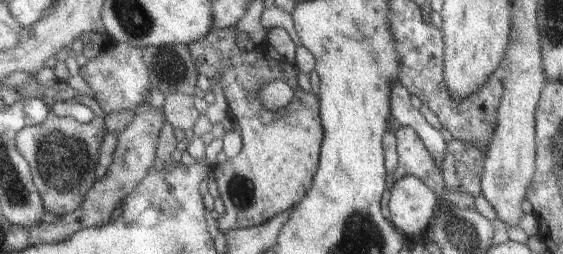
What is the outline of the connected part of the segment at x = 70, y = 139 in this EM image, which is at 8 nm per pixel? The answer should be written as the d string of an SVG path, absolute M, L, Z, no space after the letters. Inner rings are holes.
M32 74L19 88L22 96L42 98L51 108L50 118L44 121L44 124L32 125L19 132L17 144L20 152L32 164L36 186L44 197L48 212L57 217L73 213L86 202L88 193L98 182L96 170L101 163L105 162L100 156L100 148L104 144L106 134L109 133L106 128L107 112L96 97L82 95L78 90L61 80L54 82L53 85L40 84L36 74ZM68 100L80 101L90 106L96 112L96 118L92 122L82 123L74 118L58 116L54 111L56 104L68 102Z

